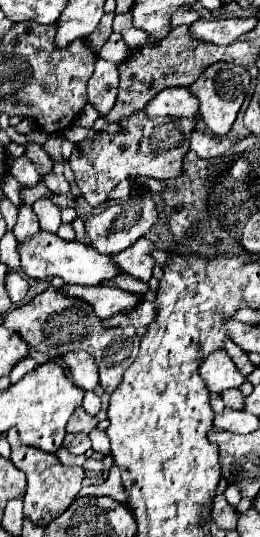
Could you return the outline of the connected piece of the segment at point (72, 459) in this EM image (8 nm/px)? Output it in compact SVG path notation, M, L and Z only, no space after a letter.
M62 444L60 450L56 452L56 458L58 458L62 464L66 464L66 466L82 466L82 464L86 462L86 456L74 456L74 454L66 452L66 446L64 446L64 444Z

